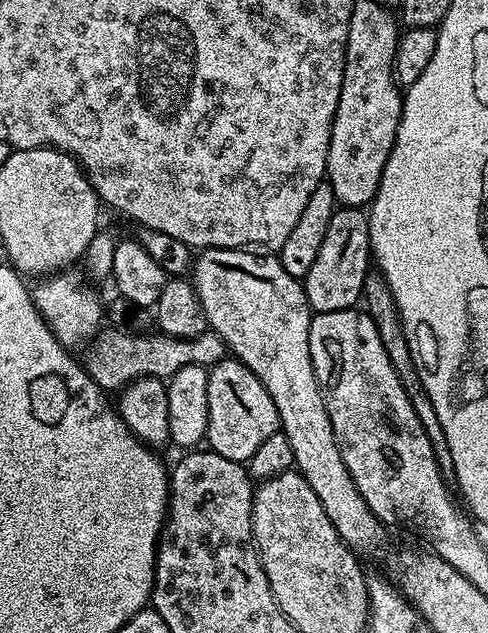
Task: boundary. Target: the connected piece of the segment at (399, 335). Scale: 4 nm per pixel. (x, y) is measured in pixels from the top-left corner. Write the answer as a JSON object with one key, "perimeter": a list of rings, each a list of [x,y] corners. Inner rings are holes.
{"perimeter":[[[370,271],[367,275],[363,301],[364,304],[369,304],[367,312],[375,323],[375,331],[379,331],[379,340],[383,342],[383,351],[387,351],[387,359],[391,359],[391,367],[395,367],[395,375],[399,375],[399,383],[403,383],[403,391],[407,391],[411,403],[415,407],[415,415],[419,415],[419,423],[423,423],[427,439],[431,439],[433,454],[439,463],[442,475],[446,479],[452,478],[453,460],[451,459],[451,447],[447,447],[447,435],[443,435],[443,427],[439,427],[439,415],[435,415],[435,407],[419,379],[419,371],[413,362],[411,347],[407,343],[407,335],[401,322],[395,297],[391,295],[391,287],[385,282],[385,278],[381,276],[380,272]]]}

